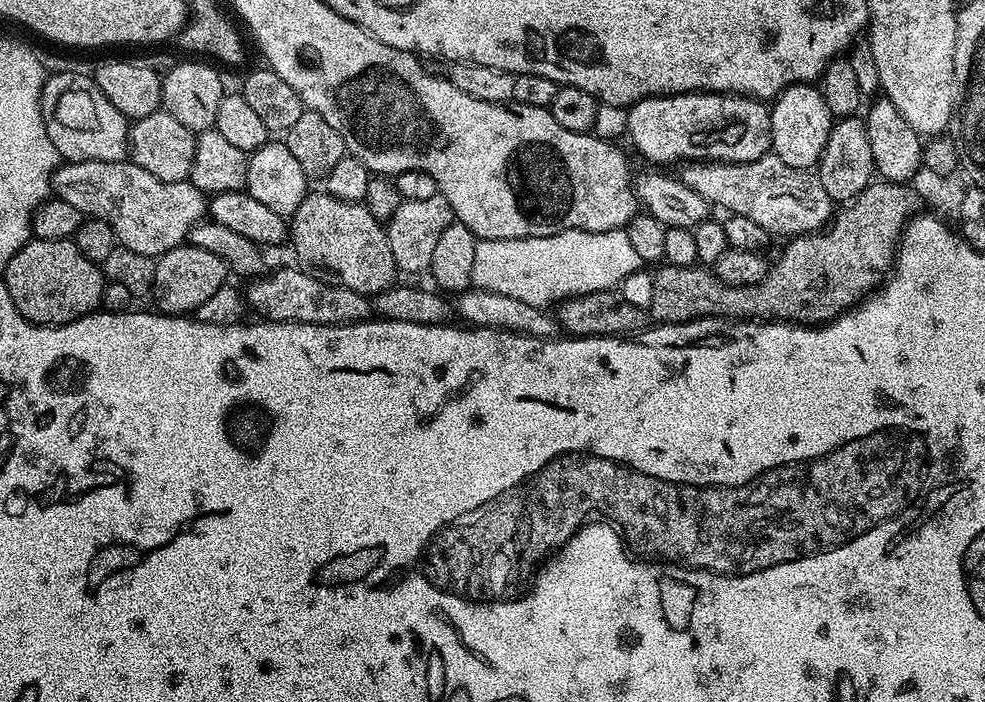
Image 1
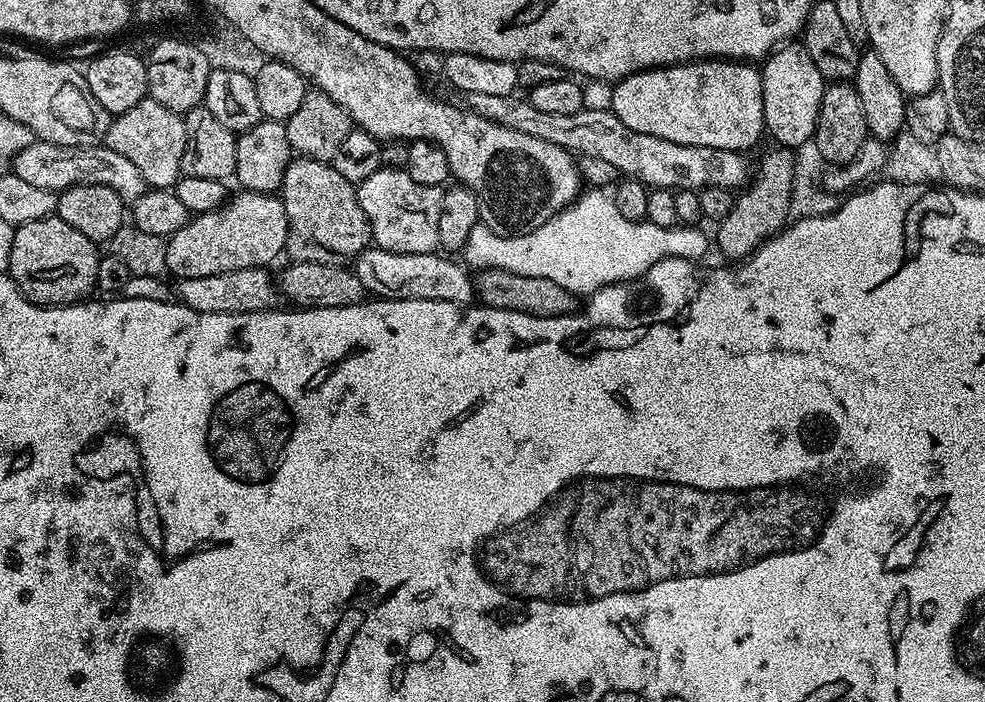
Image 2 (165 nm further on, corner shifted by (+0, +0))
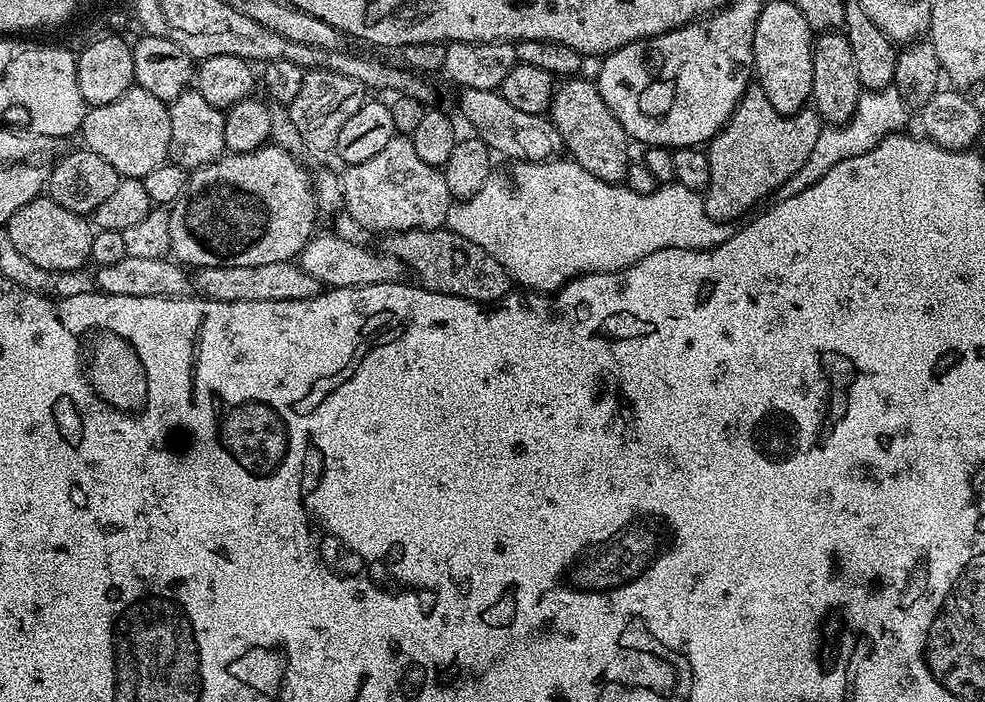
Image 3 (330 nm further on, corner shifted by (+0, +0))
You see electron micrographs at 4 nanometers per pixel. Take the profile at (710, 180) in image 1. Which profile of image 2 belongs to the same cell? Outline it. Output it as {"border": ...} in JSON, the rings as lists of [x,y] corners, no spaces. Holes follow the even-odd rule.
{"border":[[[469,92],[463,93],[462,104],[474,114],[490,118],[490,122],[510,126],[510,130],[522,130],[522,134],[534,134],[534,138],[542,138],[545,142],[554,142],[554,146],[562,146],[562,150],[577,157],[602,158],[625,177],[641,180],[649,189],[699,190],[722,186],[740,190],[750,180],[747,155],[706,146],[682,146],[678,142],[666,142],[666,138],[654,138],[654,134],[638,134],[638,130],[630,130],[630,126],[625,126],[604,106],[585,106],[578,114],[542,114],[542,110],[530,106],[528,99],[520,94],[503,96]]]}

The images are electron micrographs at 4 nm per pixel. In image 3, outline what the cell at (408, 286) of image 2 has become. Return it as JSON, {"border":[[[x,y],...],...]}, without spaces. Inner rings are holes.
{"border":[[[316,234],[301,250],[298,263],[302,270],[306,270],[306,274],[310,274],[310,278],[318,278],[321,286],[328,288],[361,288],[371,284],[395,284],[403,281],[406,269],[401,260],[380,252],[371,252],[344,236]]]}

